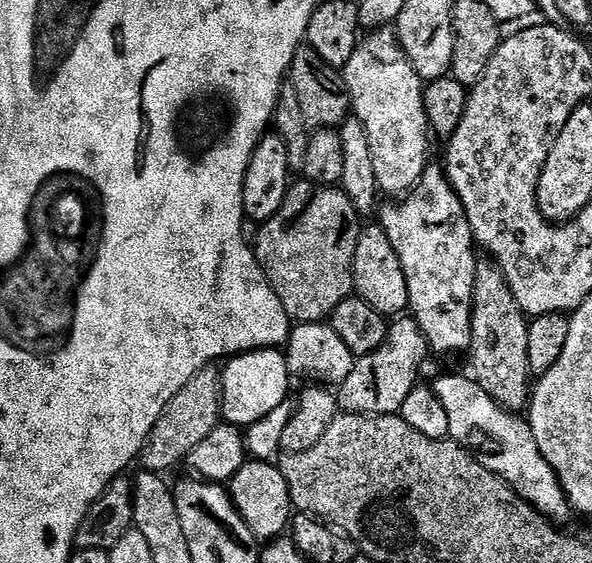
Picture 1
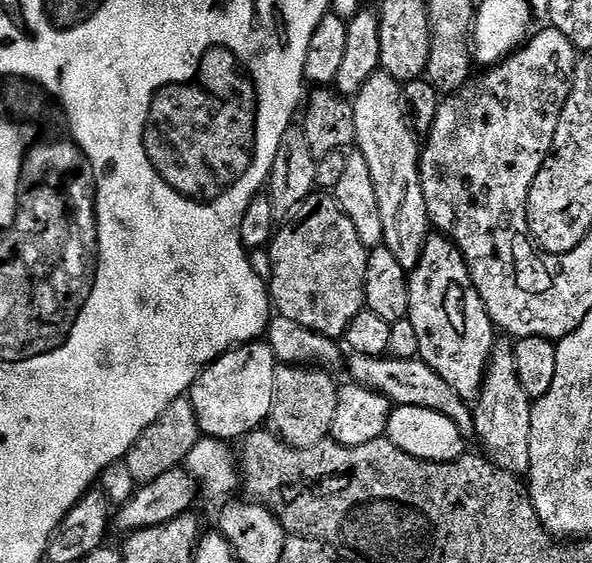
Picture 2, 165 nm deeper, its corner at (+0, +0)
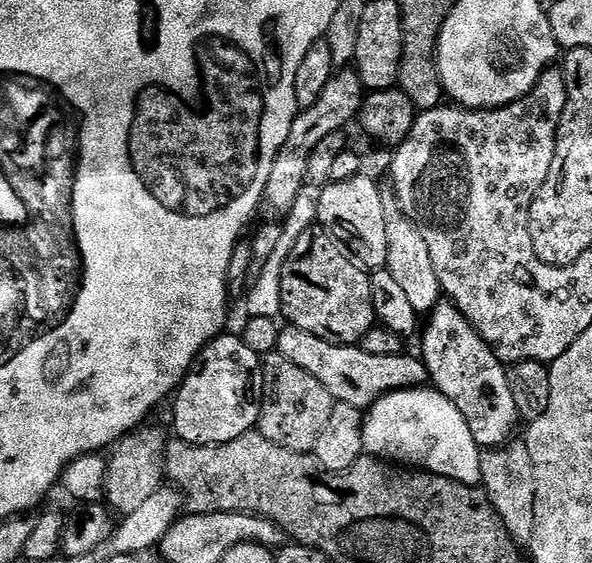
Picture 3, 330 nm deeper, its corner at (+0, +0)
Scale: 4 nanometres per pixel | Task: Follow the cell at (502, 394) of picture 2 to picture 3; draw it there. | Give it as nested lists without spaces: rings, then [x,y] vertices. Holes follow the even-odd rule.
[[[513,438],[498,448],[487,449],[480,458],[482,487],[488,493],[488,500],[502,518],[510,538],[518,546],[531,545],[534,534],[534,462],[530,462],[530,450],[523,439]]]

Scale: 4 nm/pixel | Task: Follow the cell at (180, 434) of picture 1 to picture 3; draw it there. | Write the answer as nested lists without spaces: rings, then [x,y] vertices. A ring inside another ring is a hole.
[[[137,427],[115,445],[113,456],[107,457],[108,472],[104,476],[104,500],[113,513],[126,517],[144,505],[146,498],[158,491],[166,480],[164,453],[170,436],[160,428]]]

